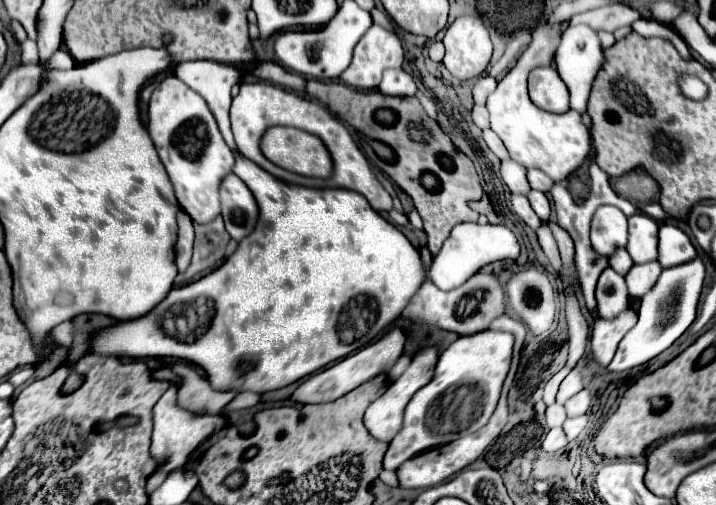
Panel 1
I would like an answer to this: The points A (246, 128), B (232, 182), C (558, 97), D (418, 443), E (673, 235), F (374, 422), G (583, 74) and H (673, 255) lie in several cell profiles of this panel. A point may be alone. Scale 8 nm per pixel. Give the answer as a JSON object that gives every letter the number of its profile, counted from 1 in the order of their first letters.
{"A":1,"B":2,"C":3,"D":4,"E":5,"F":6,"G":7,"H":5}

